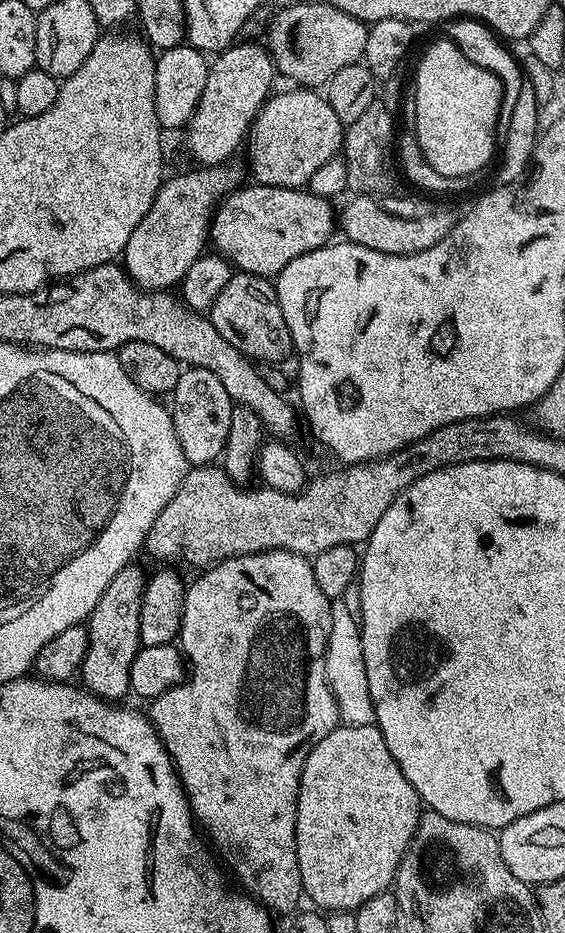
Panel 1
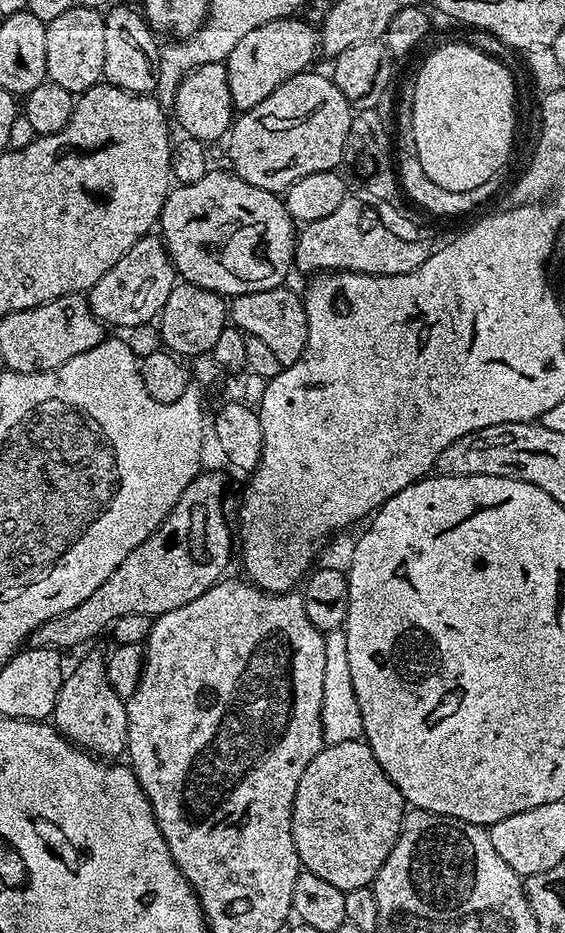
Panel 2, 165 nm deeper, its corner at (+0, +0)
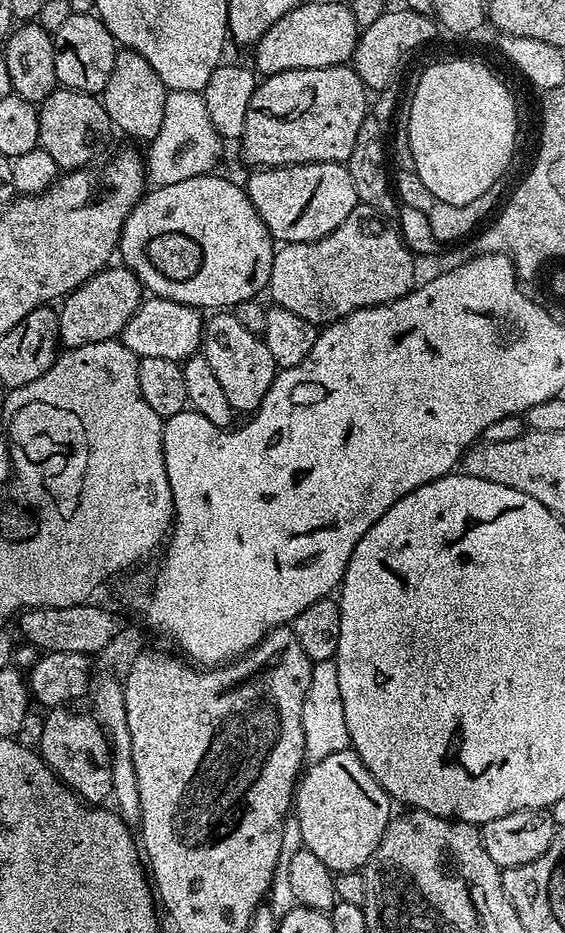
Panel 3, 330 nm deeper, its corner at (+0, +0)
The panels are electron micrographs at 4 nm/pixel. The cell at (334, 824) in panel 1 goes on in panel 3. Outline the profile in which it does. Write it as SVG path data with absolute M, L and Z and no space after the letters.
M351 750L330 754L330 758L322 758L322 762L308 764L301 775L294 793L294 814L298 818L298 826L302 830L304 847L310 849L333 874L338 872L355 872L363 869L376 847L382 842L382 834L388 828L388 821L393 819L393 801L387 790L378 783L374 774Z

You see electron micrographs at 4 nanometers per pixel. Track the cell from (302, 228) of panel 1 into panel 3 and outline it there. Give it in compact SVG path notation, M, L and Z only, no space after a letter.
M209 174L145 191L122 226L118 256L152 296L201 310L232 310L238 302L259 297L267 289L276 248L272 235L250 202L247 191L224 176Z

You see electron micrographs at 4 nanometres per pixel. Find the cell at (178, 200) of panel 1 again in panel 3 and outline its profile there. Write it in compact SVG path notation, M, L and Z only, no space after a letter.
M122 264L113 266L97 272L63 299L62 310L59 309L57 315L57 324L60 341L67 349L81 348L82 345L119 337L126 322L143 303L144 287L140 279Z

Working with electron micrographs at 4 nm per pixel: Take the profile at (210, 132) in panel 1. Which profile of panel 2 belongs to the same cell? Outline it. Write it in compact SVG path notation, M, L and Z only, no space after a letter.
M285 18L266 22L266 26L258 26L258 30L250 30L234 50L230 50L226 61L230 98L237 113L250 110L262 102L262 98L270 98L282 82L294 78L300 72L313 67L312 59L318 56L318 36L304 20Z

